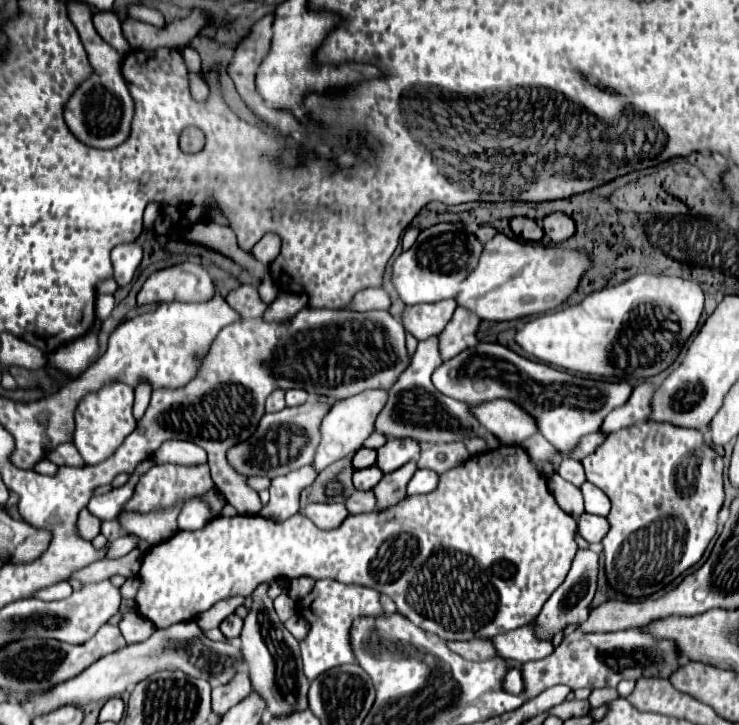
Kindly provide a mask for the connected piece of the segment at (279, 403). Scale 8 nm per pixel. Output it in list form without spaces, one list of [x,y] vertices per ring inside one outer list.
[[[275,389],[271,395],[269,395],[269,399],[267,399],[267,413],[275,413],[275,411],[281,411],[281,409],[285,409],[287,405],[285,405],[285,391],[281,391],[281,389]]]

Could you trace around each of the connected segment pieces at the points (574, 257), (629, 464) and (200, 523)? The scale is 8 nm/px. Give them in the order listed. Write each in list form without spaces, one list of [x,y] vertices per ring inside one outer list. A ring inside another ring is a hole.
[[[497,233],[485,245],[477,269],[463,281],[457,303],[485,321],[511,321],[545,313],[565,303],[589,269],[591,259],[585,249],[541,247]]]
[[[643,421],[611,433],[609,439],[581,463],[587,481],[597,485],[611,499],[611,513],[607,515],[611,529],[601,543],[607,581],[615,583],[617,591],[633,599],[649,597],[701,559],[717,531],[717,513],[723,505],[723,459],[705,443],[701,431],[673,427],[671,423]]]
[[[193,499],[193,503],[185,503],[185,507],[181,509],[177,525],[183,531],[197,531],[205,527],[205,523],[209,523],[209,519],[213,517],[215,515],[213,511],[209,511],[209,503],[205,503],[205,499]]]

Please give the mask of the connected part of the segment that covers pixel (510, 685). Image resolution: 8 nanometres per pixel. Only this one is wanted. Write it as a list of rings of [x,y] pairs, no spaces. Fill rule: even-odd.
[[[511,669],[509,675],[505,675],[505,689],[513,695],[521,695],[523,691],[523,679],[521,679],[521,673],[519,669]]]

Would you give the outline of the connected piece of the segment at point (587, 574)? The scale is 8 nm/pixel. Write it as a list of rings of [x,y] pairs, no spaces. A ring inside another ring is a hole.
[[[579,549],[567,579],[553,591],[553,595],[547,599],[547,603],[543,605],[539,617],[535,619],[537,623],[537,637],[541,639],[553,639],[555,633],[563,631],[569,623],[579,623],[579,611],[589,611],[589,605],[593,601],[595,589],[597,589],[597,575],[599,575],[599,555],[591,549]]]

